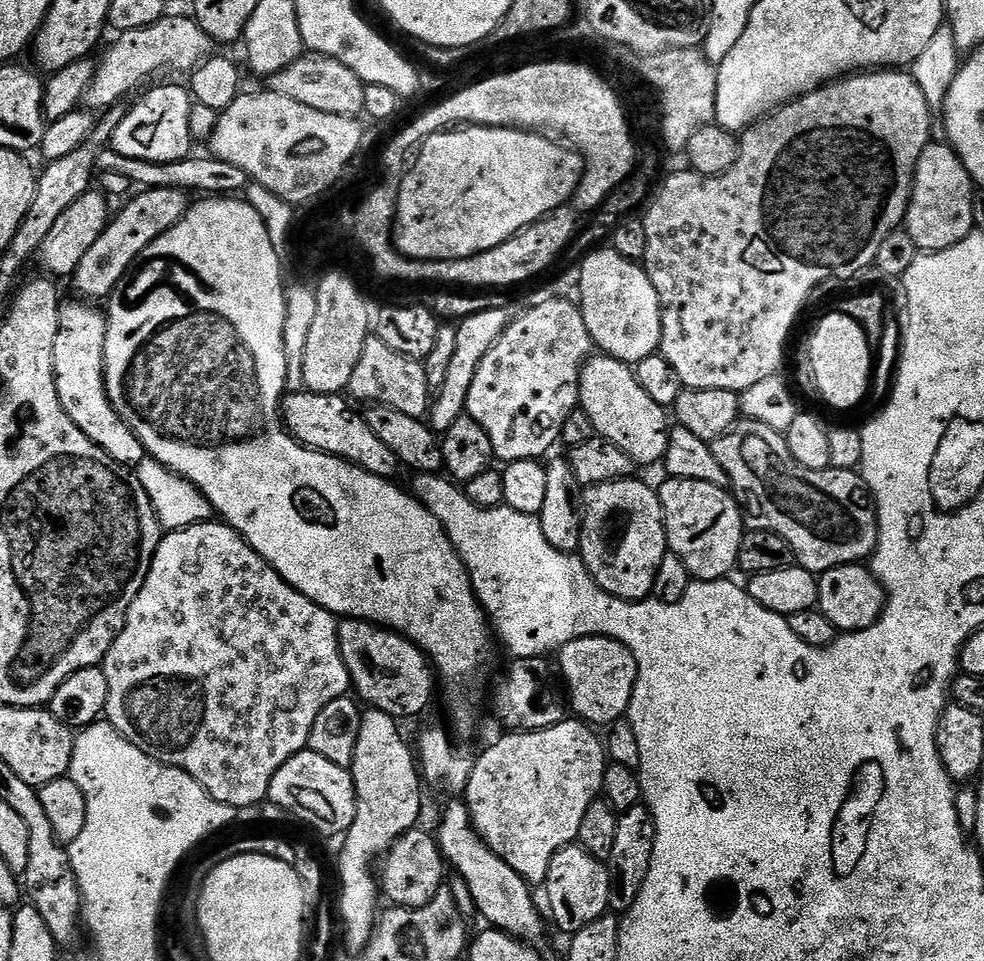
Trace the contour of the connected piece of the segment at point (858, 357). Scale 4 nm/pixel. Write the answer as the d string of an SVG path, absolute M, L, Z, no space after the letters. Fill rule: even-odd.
M838 310L826 313L808 340L808 364L821 398L832 408L858 407L872 380L872 356L874 349L866 342L866 334L854 318Z

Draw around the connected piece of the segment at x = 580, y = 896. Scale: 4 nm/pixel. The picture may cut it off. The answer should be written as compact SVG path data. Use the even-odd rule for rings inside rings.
M579 843L568 844L550 862L550 870L542 887L550 898L550 920L552 919L565 934L582 930L609 911L610 874L605 861L594 858Z

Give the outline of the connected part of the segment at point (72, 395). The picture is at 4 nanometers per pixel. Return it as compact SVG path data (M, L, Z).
M65 303L61 307L58 338L54 338L54 370L62 410L66 410L66 414L74 418L74 426L78 426L78 430L82 430L90 442L102 446L110 458L125 466L141 464L146 458L142 442L128 429L128 423L112 409L104 385L104 347L108 329L105 313L101 309L99 312L96 309L99 307L91 303L80 303L84 304Z

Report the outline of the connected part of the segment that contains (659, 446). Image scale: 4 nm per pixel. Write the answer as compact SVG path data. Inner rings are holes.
M593 355L584 364L580 374L580 403L586 414L590 414L590 422L594 422L597 436L614 442L637 466L644 464L659 465L666 454L670 416L642 386L638 386L635 371L612 356ZM669 420L669 424L668 424Z

